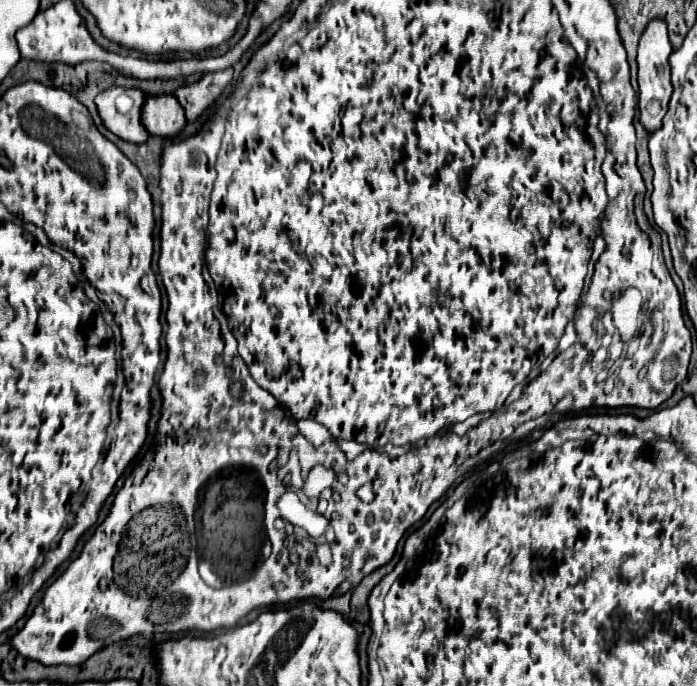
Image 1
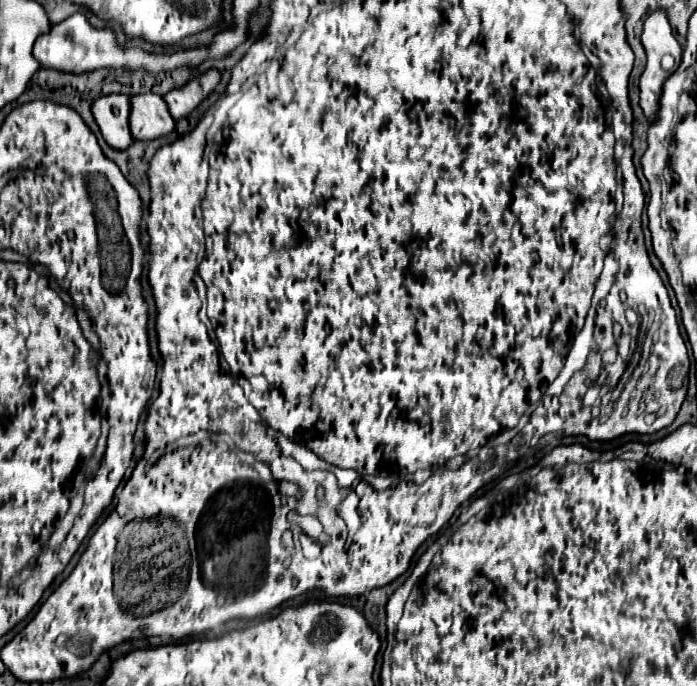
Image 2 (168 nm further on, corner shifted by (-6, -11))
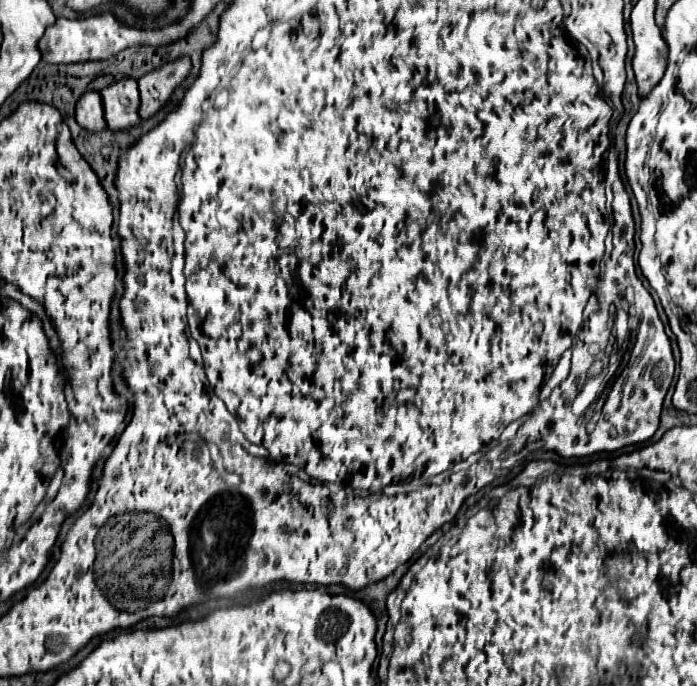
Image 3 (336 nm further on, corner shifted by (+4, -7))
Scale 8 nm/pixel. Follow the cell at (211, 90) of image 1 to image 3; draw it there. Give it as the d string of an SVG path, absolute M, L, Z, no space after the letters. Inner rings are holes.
M181 56L177 60L167 62L165 66L155 68L147 76L143 76L139 82L139 96L141 96L141 118L151 118L173 94L173 90L185 80L185 76L191 70L189 56Z

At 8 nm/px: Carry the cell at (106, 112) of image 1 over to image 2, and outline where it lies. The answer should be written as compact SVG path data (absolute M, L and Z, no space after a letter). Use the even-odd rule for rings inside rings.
M109 94L101 96L93 104L93 116L99 124L99 130L107 144L113 148L127 148L131 144L131 128L129 128L129 114L131 114L131 98Z

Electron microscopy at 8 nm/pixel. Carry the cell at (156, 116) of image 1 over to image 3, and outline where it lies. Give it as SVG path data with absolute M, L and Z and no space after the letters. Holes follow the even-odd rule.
M133 78L117 80L117 84L103 88L99 94L103 100L107 128L121 130L121 128L131 128L139 124L141 120L139 118L139 90Z

